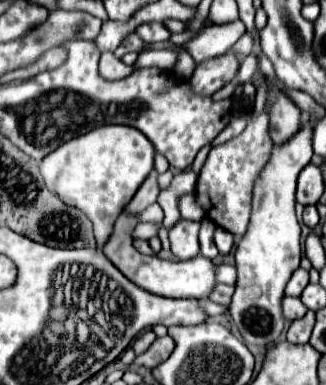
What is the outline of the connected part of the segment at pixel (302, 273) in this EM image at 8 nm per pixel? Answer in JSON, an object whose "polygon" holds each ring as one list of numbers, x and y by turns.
{"polygon":[[298,268,286,286,286,296,300,296,306,286,308,286,308,272,304,268]]}

